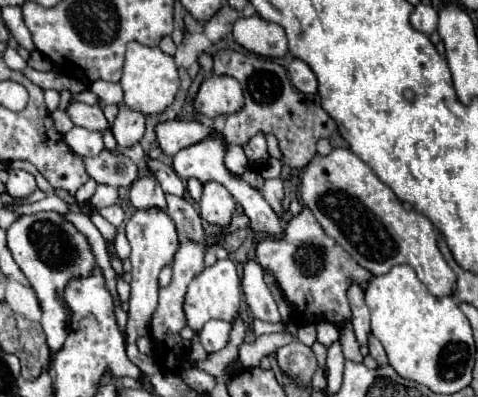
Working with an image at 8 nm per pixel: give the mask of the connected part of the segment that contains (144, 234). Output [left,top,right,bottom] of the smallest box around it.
[126,206,180,372]

